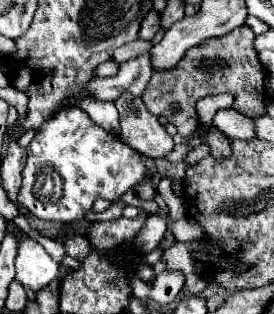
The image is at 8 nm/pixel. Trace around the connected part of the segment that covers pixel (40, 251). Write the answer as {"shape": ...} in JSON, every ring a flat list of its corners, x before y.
{"shape":[[24,236,16,260,16,278,22,282,22,286,30,288,32,292,42,292,56,276,58,264,34,238]]}

